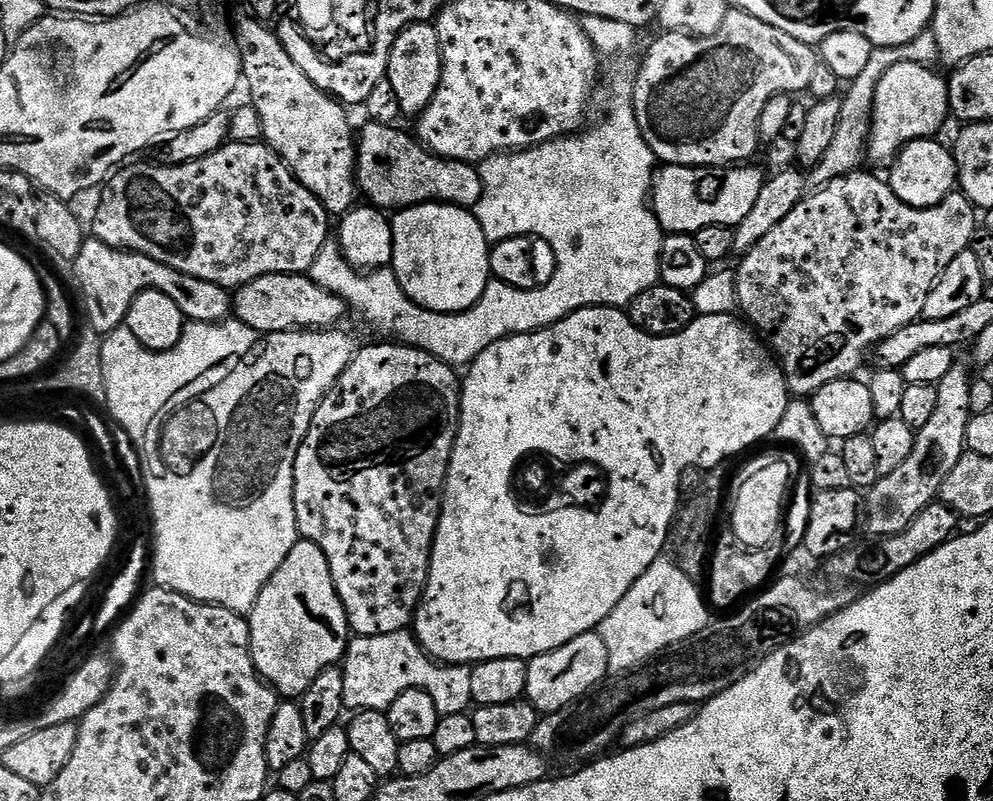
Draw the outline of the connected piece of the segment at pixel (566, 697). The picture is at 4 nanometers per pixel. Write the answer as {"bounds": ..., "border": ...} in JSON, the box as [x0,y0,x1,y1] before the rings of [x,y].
{"bounds":[523,631,609,714],"border":[[[599,631],[587,632],[566,646],[558,646],[558,650],[550,650],[541,656],[534,656],[527,661],[526,690],[523,695],[541,714],[561,712],[569,708],[586,693],[598,686],[609,675],[606,642],[602,642]]]}

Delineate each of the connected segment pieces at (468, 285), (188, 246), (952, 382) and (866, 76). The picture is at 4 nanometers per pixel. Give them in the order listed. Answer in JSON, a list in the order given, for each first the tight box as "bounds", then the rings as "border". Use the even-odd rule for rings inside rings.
[{"bounds":[391,204,490,312],"border":[[[415,204],[413,208],[399,209],[391,217],[392,263],[398,282],[415,304],[431,312],[467,312],[482,298],[490,283],[490,239],[484,233],[481,217],[475,211],[459,208],[457,204]]]},{"bounds":[90,142,329,290],"border":[[[229,142],[214,154],[189,164],[131,164],[113,172],[103,185],[92,228],[90,224],[95,239],[115,248],[148,254],[153,244],[160,248],[159,255],[182,274],[235,290],[266,274],[311,273],[318,254],[329,243],[329,212],[298,182],[287,162],[263,142]]]},{"bounds":[866,362,973,537],"border":[[[960,362],[953,364],[950,374],[946,374],[946,378],[942,378],[942,382],[936,385],[938,406],[935,408],[930,422],[926,422],[926,426],[918,429],[914,451],[911,452],[910,458],[906,458],[906,462],[902,462],[902,466],[898,466],[898,470],[890,470],[890,474],[881,476],[879,482],[867,493],[866,528],[872,531],[873,537],[893,536],[899,532],[904,532],[906,526],[910,526],[910,522],[914,522],[914,518],[918,518],[918,514],[922,514],[922,510],[926,510],[926,506],[939,497],[940,487],[946,482],[950,470],[954,470],[954,466],[958,466],[958,462],[964,456],[966,451],[966,426],[972,417],[970,386],[973,377],[968,376],[968,372],[962,364]]]},{"bounds":[806,30,939,189],"border":[[[931,30],[924,32],[918,38],[914,38],[914,42],[901,48],[872,49],[870,63],[862,69],[862,74],[858,74],[858,78],[851,80],[843,93],[844,105],[842,106],[842,114],[838,118],[838,130],[830,141],[826,154],[822,154],[820,161],[807,173],[806,179],[809,189],[825,188],[834,178],[857,171],[863,165],[860,163],[865,163],[868,135],[872,129],[872,103],[874,102],[874,94],[878,90],[878,82],[882,82],[882,74],[886,74],[886,70],[890,70],[890,66],[894,66],[898,62],[931,65],[939,55],[936,34]]]}]

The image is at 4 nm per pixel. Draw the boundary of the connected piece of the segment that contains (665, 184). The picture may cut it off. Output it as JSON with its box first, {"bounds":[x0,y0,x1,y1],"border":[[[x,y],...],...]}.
{"bounds":[650,162,766,234],"border":[[[748,162],[723,168],[664,164],[653,179],[650,197],[650,207],[656,213],[660,227],[668,234],[695,234],[706,226],[740,224],[750,214],[750,206],[754,206],[766,179],[765,173],[752,166]]]}

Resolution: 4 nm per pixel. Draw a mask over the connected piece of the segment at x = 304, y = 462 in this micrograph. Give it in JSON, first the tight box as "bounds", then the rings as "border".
{"bounds":[294,342,462,636],"border":[[[391,342],[392,344],[368,344],[359,349],[356,355],[346,366],[346,370],[342,370],[342,374],[334,382],[334,386],[322,398],[322,402],[316,408],[314,418],[310,422],[310,430],[306,434],[306,438],[302,442],[302,446],[298,450],[298,458],[294,462],[294,510],[296,511],[296,530],[303,539],[314,542],[322,550],[322,554],[326,554],[326,562],[330,566],[330,574],[332,581],[336,587],[336,597],[340,600],[340,605],[344,607],[344,618],[347,627],[358,636],[377,636],[378,634],[394,634],[395,632],[403,632],[413,623],[416,608],[420,605],[420,599],[424,597],[426,590],[426,582],[430,574],[430,562],[432,561],[432,547],[434,546],[434,538],[438,530],[438,522],[440,521],[440,505],[444,502],[444,483],[448,481],[448,467],[450,466],[450,458],[452,451],[456,445],[456,435],[460,429],[460,389],[462,387],[461,377],[456,377],[457,369],[451,364],[442,362],[436,356],[432,356],[429,352],[423,352],[420,348],[413,348],[403,342]]]}

